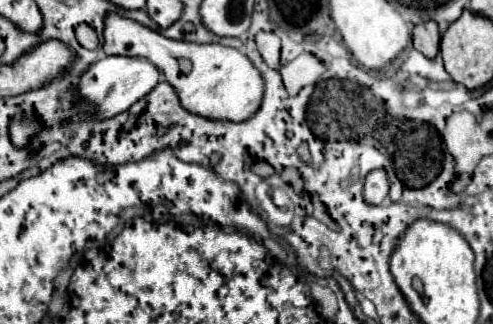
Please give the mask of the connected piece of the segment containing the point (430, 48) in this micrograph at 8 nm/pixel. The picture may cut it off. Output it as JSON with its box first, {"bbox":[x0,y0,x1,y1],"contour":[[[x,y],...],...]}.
{"bbox":[414,21,440,59],"contour":[[[426,21],[414,27],[414,47],[428,59],[434,59],[440,51],[440,31],[434,21]]]}

